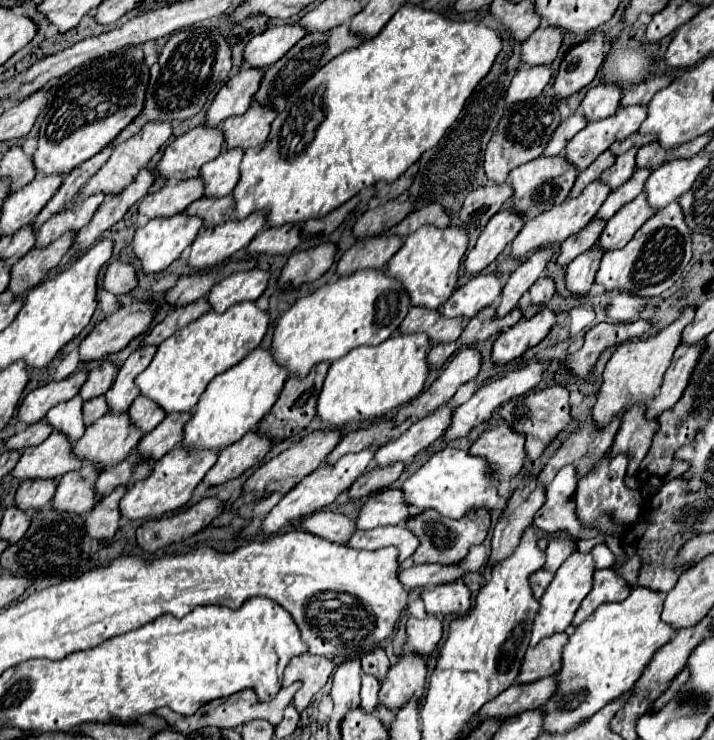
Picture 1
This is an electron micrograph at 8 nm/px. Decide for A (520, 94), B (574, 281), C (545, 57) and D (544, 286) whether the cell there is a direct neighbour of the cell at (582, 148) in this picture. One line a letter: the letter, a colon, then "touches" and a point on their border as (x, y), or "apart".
A: apart
B: apart
C: apart
D: apart

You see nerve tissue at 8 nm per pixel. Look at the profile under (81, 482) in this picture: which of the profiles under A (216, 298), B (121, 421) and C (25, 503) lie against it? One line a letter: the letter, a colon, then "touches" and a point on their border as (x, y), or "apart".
A: apart
B: touches (95, 461)
C: touches (55, 490)

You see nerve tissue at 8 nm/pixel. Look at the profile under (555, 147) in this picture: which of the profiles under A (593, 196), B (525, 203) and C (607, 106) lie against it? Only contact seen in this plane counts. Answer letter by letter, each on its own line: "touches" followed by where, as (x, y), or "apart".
A: apart
B: touches (552, 155)
C: touches (584, 115)

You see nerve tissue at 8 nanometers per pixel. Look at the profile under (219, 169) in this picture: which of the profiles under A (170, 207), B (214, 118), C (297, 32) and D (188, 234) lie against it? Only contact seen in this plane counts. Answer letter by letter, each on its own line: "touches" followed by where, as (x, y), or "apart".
A: touches (204, 184)
B: apart
C: apart
D: apart

